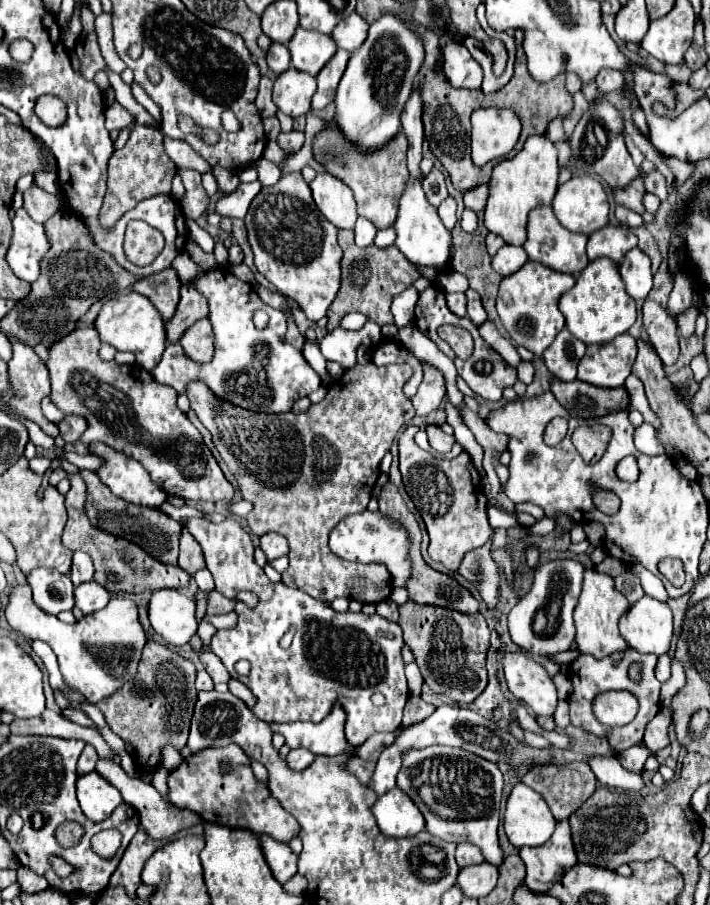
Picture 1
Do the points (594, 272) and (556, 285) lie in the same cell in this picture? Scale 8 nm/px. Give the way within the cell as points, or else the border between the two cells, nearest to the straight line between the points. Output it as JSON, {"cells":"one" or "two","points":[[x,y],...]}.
{"cells":"two","points":[[566,328],[565,316],[559,311],[558,302],[563,293],[573,288],[573,285],[576,283],[576,276]]}

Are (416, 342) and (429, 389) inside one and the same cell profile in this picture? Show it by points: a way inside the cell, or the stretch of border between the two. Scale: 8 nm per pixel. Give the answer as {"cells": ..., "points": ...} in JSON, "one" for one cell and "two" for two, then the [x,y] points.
{"cells":"two","points":[[424,363],[430,364],[430,366],[435,366],[440,371],[440,374],[443,374],[443,377],[445,378],[446,394]]}

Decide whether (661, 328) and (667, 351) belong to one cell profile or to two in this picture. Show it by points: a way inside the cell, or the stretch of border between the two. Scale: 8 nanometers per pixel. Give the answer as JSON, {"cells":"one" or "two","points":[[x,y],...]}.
{"cells":"one","points":[[666,340]]}

